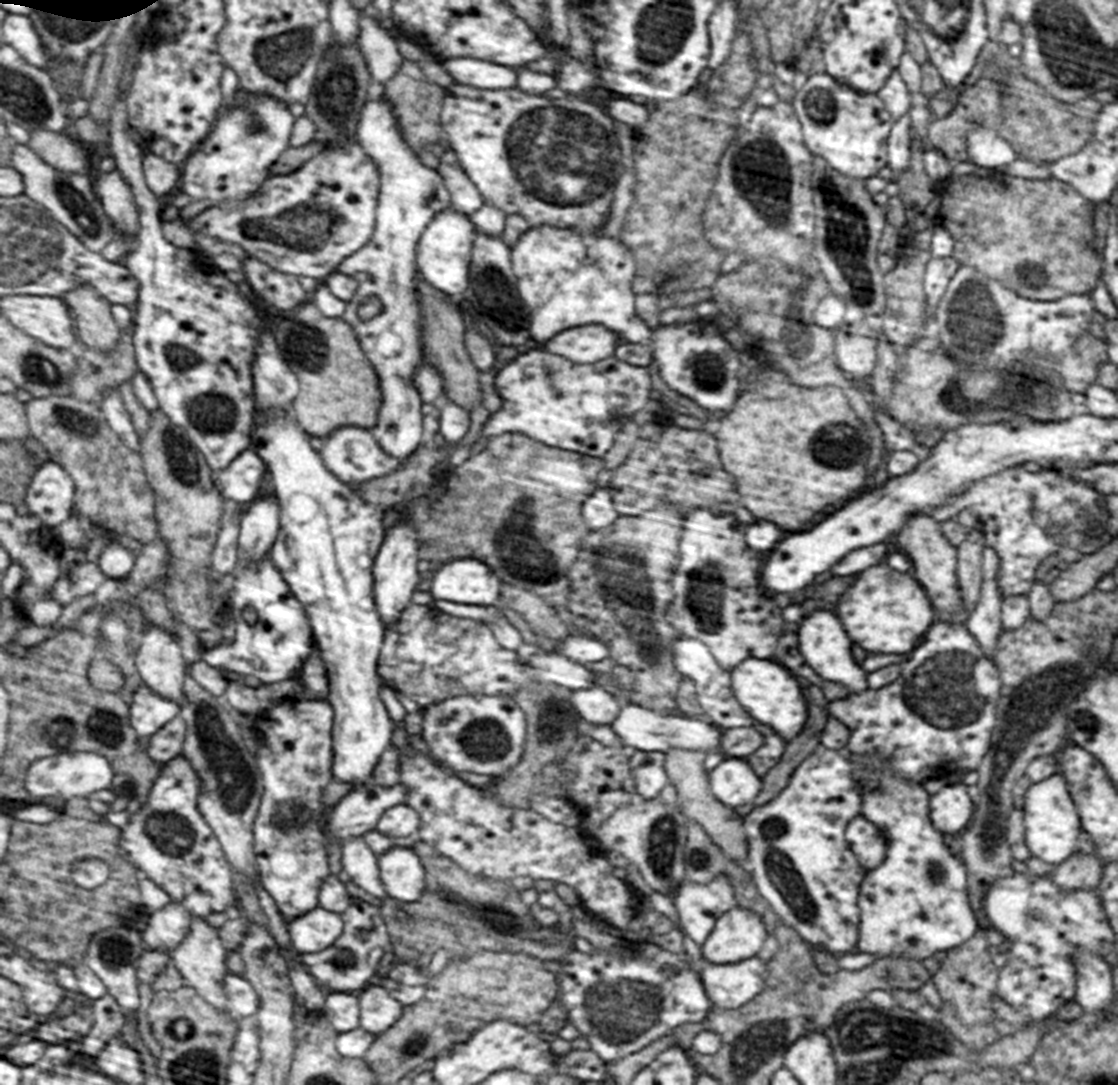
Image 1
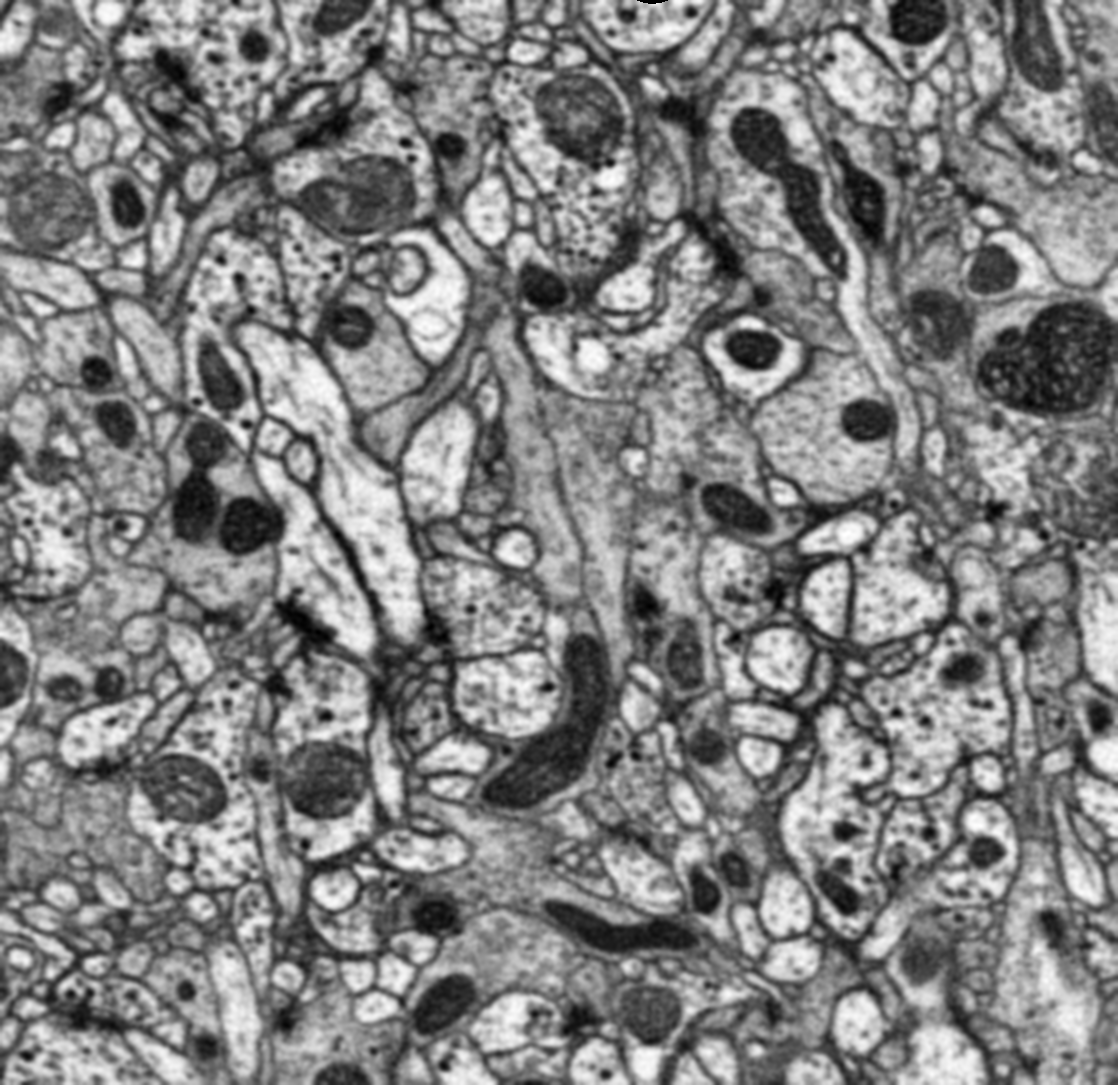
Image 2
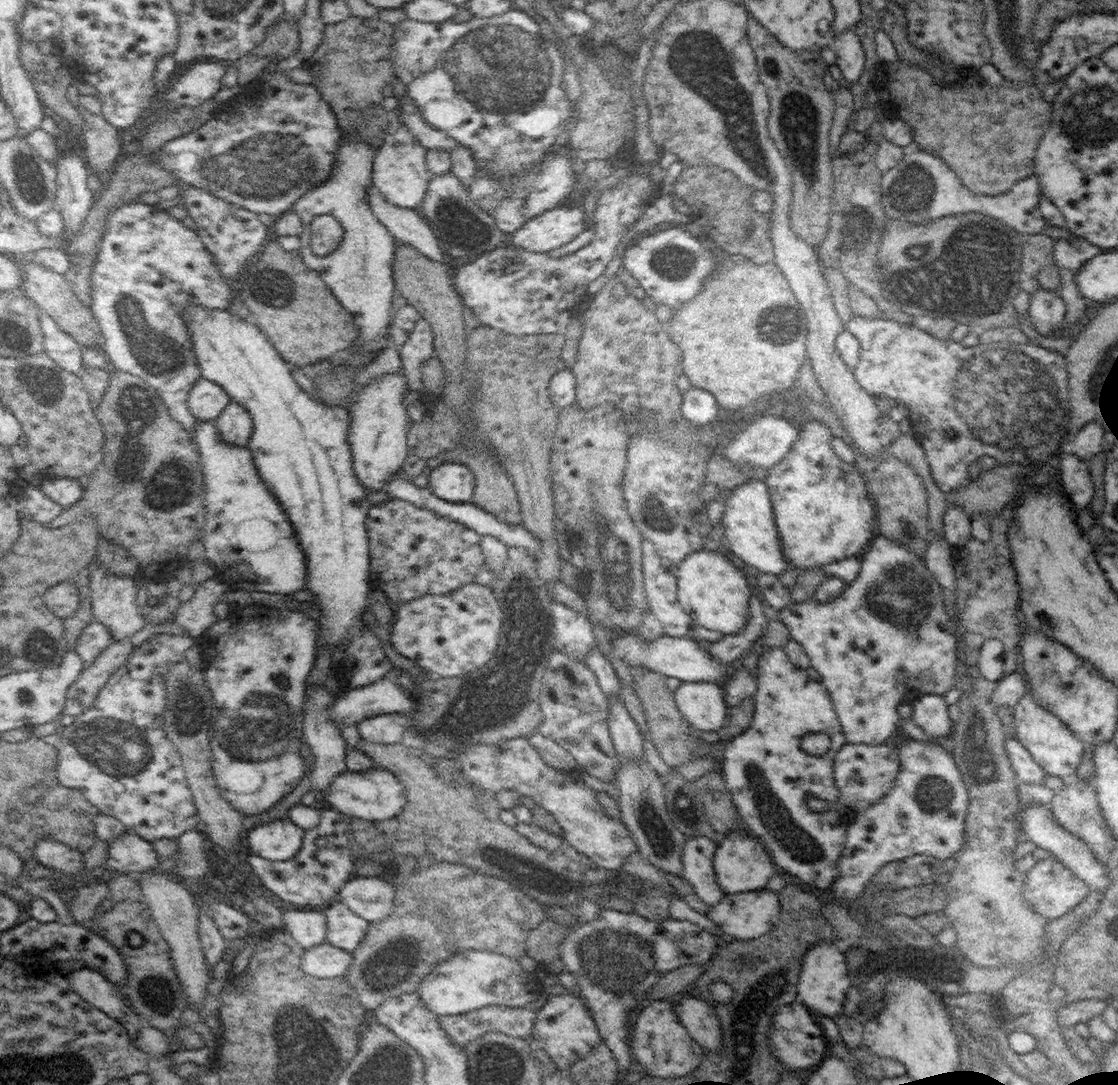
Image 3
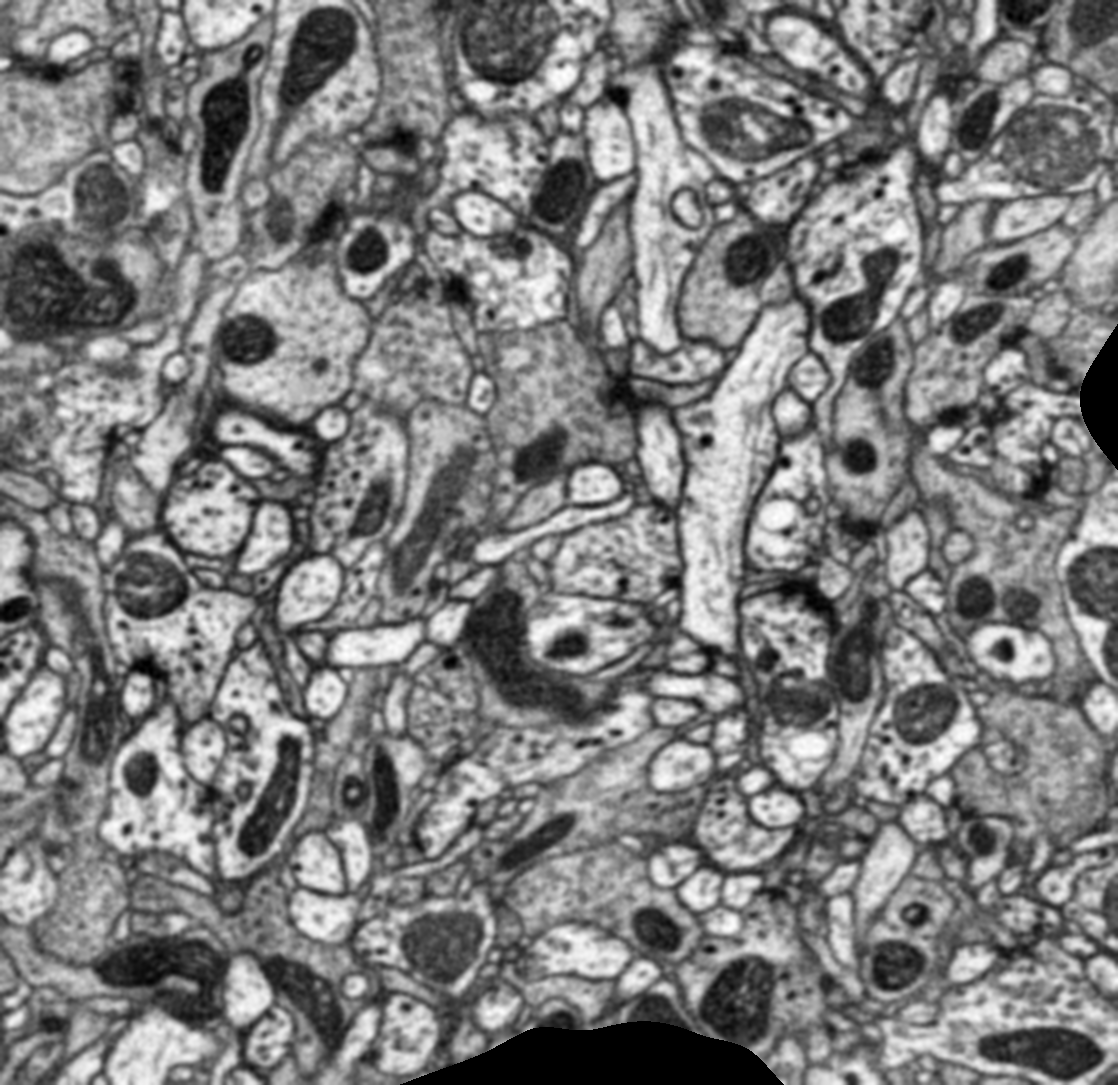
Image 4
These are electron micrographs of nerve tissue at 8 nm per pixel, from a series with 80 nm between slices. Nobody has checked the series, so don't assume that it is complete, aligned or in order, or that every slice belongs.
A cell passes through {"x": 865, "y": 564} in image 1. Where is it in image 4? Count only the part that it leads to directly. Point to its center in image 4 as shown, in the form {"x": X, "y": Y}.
{"x": 249, "y": 464}

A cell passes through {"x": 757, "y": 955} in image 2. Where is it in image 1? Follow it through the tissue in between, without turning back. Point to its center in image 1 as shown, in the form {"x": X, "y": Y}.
{"x": 700, "y": 905}

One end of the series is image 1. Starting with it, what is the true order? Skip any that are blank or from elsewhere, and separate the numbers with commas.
1, 4, 3, 2

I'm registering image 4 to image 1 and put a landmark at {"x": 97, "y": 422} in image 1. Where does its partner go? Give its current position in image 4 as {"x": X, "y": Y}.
{"x": 961, "y": 317}

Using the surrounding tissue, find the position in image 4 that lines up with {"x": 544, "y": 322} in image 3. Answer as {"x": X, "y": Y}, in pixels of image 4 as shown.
{"x": 495, "y": 315}

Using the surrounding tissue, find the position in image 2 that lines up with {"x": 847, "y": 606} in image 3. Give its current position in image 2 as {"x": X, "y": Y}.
{"x": 916, "y": 673}

